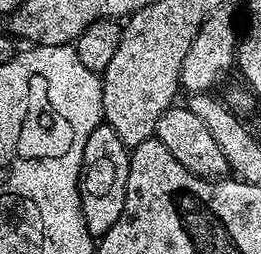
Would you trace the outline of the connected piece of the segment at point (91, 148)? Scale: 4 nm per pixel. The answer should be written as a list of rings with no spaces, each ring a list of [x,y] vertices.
[[[101,124],[93,127],[89,140],[85,143],[85,155],[81,155],[81,171],[79,172],[79,198],[81,211],[85,215],[85,227],[89,227],[92,238],[104,237],[121,219],[121,211],[125,207],[125,191],[129,179],[129,163],[131,155],[129,147],[113,131],[113,127]]]

